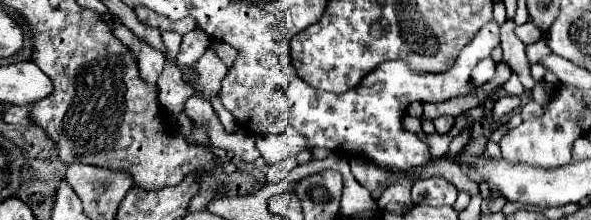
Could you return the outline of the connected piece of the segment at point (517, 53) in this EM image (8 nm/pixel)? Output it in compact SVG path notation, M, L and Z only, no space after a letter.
M509 20L501 26L501 48L503 48L503 62L507 62L515 72L524 89L532 90L534 81L531 76L531 62L525 54L525 44L515 36L515 22Z

